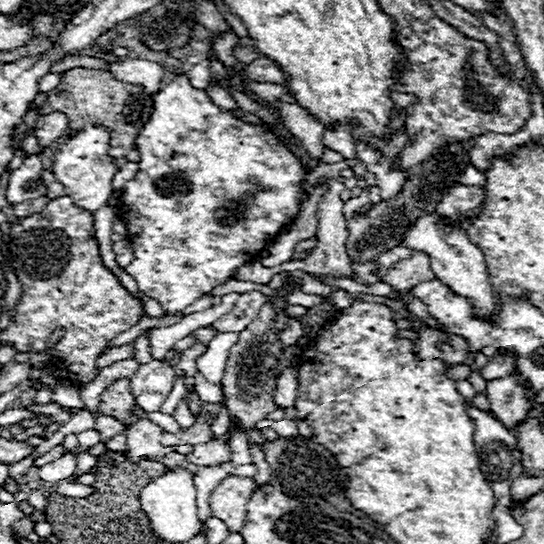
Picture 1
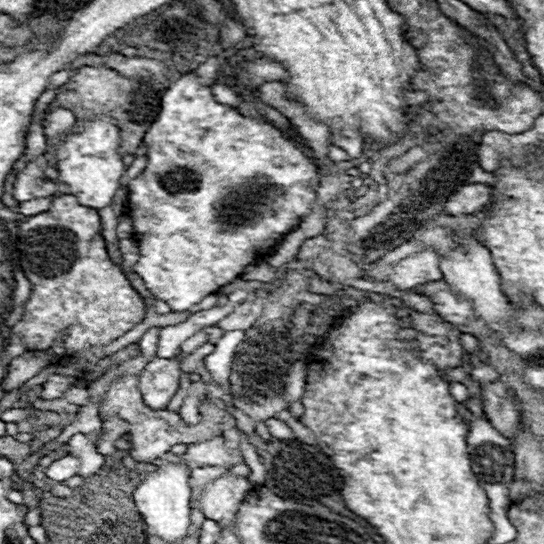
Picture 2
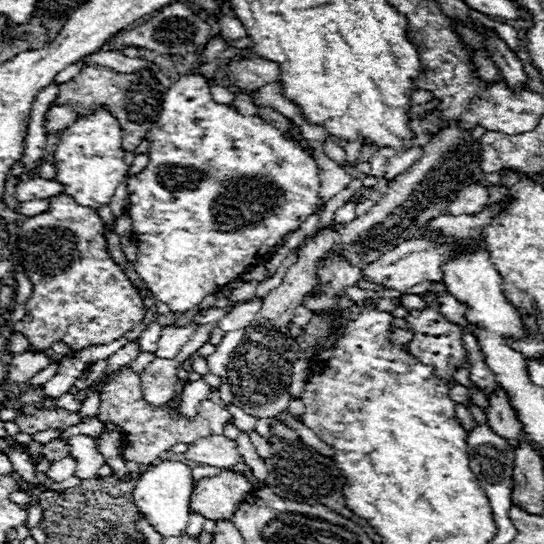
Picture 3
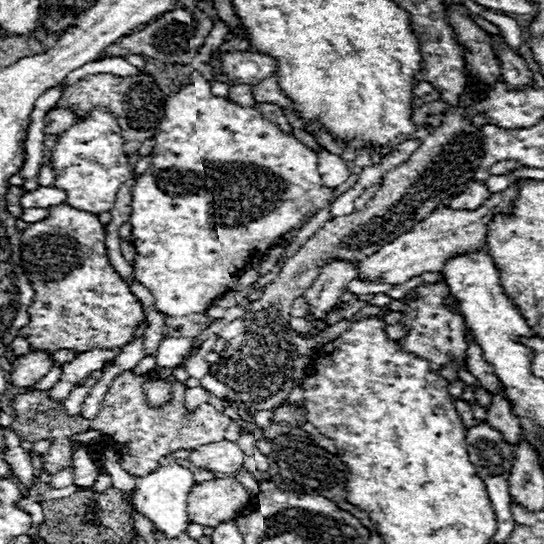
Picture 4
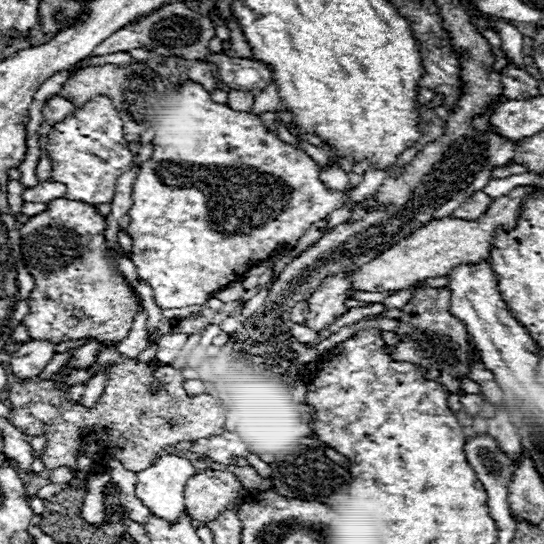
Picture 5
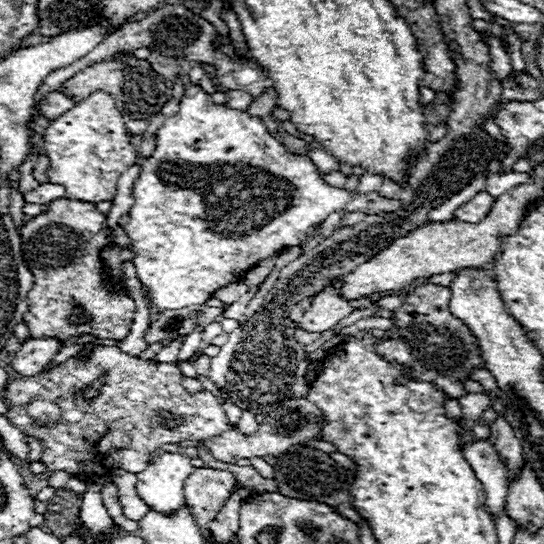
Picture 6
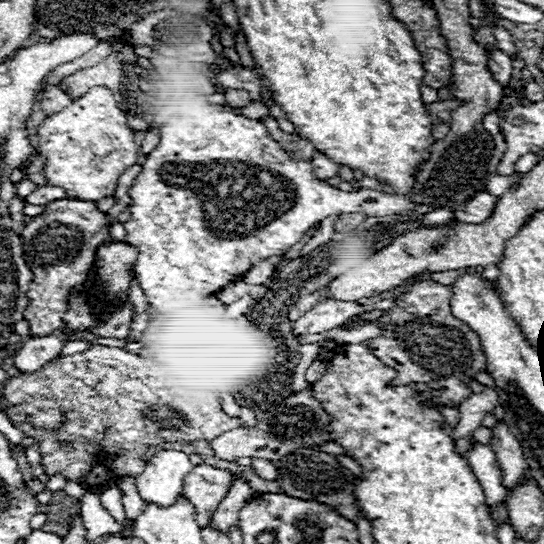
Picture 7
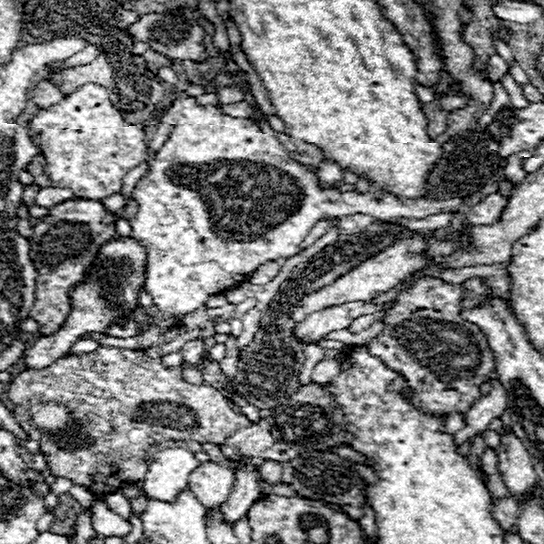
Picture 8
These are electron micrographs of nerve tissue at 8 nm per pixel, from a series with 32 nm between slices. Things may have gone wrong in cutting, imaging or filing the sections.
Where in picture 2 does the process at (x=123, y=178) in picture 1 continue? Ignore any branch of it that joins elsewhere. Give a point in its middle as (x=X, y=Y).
(x=140, y=164)

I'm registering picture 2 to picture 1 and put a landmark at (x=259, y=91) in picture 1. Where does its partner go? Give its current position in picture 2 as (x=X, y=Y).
(x=266, y=89)

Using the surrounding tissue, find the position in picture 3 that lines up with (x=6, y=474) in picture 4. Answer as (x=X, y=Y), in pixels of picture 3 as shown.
(x=5, y=467)

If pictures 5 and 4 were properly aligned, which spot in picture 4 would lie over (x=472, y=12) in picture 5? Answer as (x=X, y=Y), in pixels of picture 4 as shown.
(x=471, y=5)

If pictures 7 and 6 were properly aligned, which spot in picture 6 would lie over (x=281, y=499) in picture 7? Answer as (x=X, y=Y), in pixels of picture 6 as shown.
(x=281, y=499)

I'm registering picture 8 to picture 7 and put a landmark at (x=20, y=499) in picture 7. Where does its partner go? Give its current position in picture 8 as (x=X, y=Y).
(x=27, y=500)

